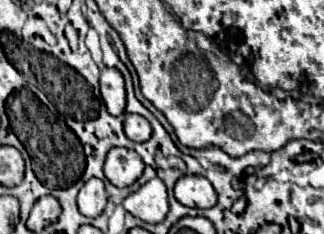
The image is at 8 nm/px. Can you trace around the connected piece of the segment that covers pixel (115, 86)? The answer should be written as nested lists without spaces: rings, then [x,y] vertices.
[[[105,67],[101,71],[101,97],[111,115],[121,115],[125,111],[125,83],[119,69]]]

